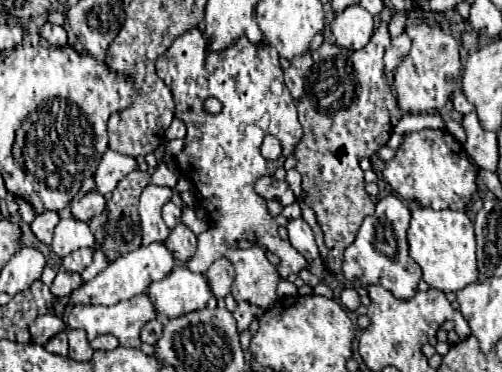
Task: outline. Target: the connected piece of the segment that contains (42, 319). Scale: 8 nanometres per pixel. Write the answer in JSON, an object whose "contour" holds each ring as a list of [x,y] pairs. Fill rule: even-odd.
{"contour":[[[54,313],[40,315],[40,317],[34,321],[34,325],[30,327],[32,339],[34,339],[34,343],[38,343],[38,345],[46,345],[48,339],[52,339],[54,335],[58,335],[60,331],[66,331],[66,323],[62,321],[62,317],[54,315]]]}

